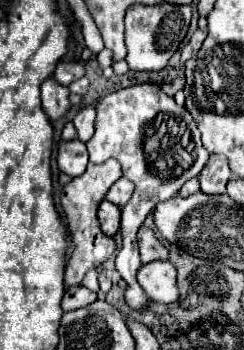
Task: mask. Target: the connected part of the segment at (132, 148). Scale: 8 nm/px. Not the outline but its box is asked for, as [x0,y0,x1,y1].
[86,81,210,309]

